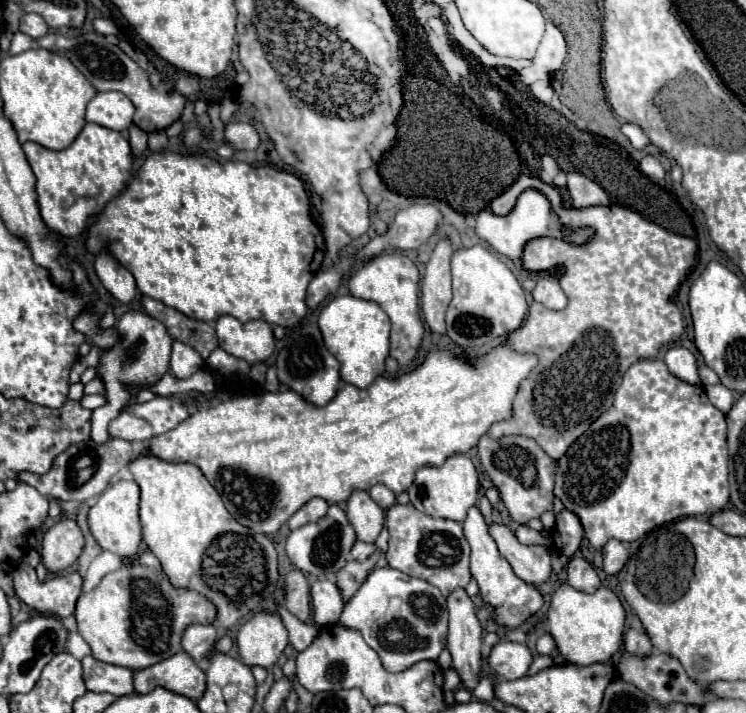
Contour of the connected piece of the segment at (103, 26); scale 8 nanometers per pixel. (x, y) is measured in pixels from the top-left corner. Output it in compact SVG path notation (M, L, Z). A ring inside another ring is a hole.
M96 19L94 21L94 29L98 33L102 33L102 35L116 35L118 33L118 27L110 19Z

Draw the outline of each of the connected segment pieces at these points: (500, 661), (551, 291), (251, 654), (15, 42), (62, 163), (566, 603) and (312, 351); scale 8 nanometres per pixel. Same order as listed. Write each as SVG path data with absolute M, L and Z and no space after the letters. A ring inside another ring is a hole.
M504 641L492 649L488 663L490 663L490 669L498 677L520 679L528 673L530 665L532 665L532 653L524 643Z
M554 277L538 279L536 287L532 289L532 297L534 297L534 301L542 303L548 309L564 309L568 303L562 287L558 285L558 279L554 279Z
M260 611L238 631L238 651L246 665L268 669L278 661L288 645L288 631L278 613Z
M16 33L14 39L12 39L12 45L10 45L10 53L16 55L16 53L22 53L26 49L34 49L38 47L38 41L32 39L32 37L26 37L24 33Z
M86 123L68 149L52 151L32 141L26 141L22 149L38 179L36 191L42 219L54 233L64 237L82 235L90 225L90 217L100 213L132 177L134 155L128 139L124 139L118 131L96 123Z
M562 583L550 601L548 611L548 633L556 639L560 653L574 665L606 663L622 645L624 631L624 607L620 599L604 585L596 593L582 593L568 583Z
M304 321L296 325L288 335L286 335L286 345L276 357L276 367L278 367L278 379L286 387L294 389L302 397L306 397L314 405L326 405L330 403L340 387L340 363L336 357L326 349L322 341L322 333L316 323Z

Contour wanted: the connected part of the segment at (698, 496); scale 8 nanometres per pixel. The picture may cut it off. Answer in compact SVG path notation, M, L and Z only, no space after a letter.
M644 359L624 373L612 407L558 459L554 495L580 517L588 541L602 549L608 539L630 543L678 517L722 511L730 501L728 461L726 415L710 403L704 389L674 377L662 359Z

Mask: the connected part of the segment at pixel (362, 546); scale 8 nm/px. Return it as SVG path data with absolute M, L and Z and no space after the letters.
M356 541L356 543L354 543L354 549L352 549L352 553L350 553L350 557L356 559L356 561L366 561L374 551L376 551L376 545L374 545L374 543Z

